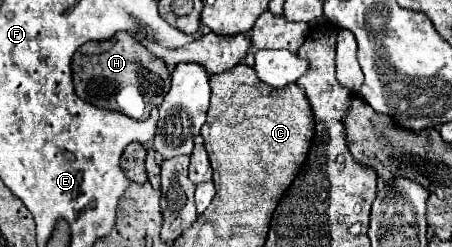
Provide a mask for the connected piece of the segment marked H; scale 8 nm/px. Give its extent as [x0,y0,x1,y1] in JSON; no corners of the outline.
[72,31,170,111]

